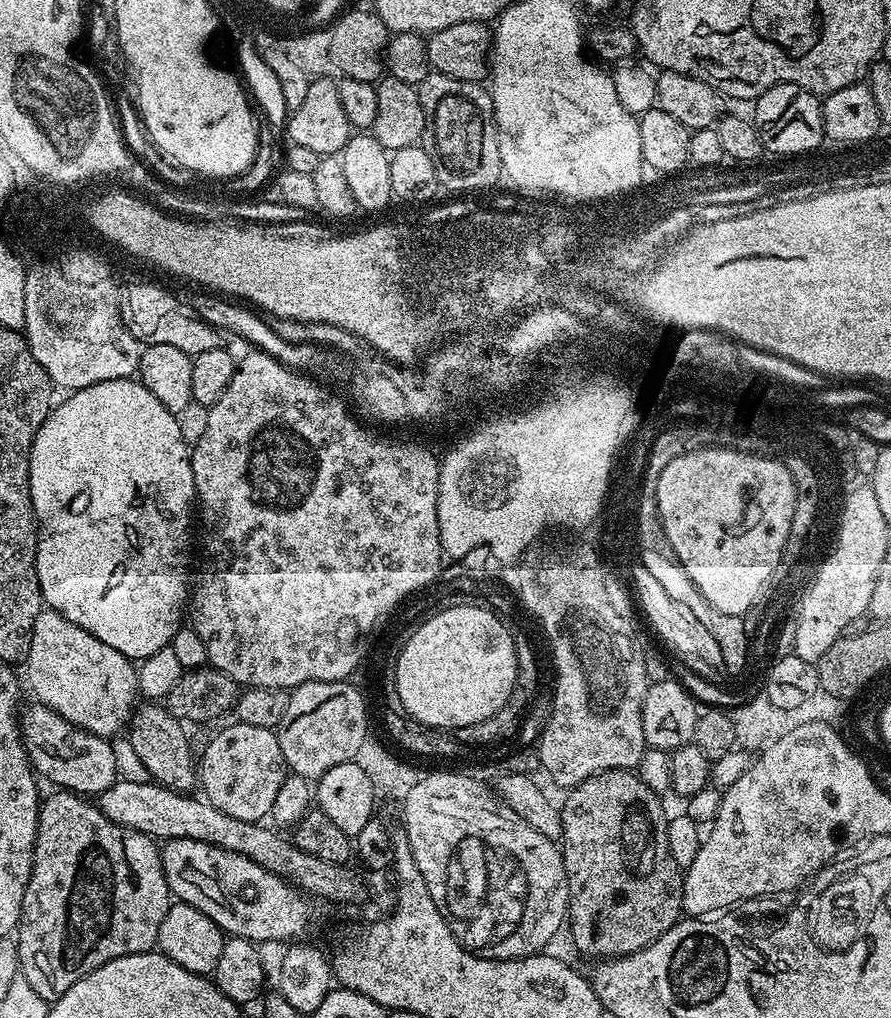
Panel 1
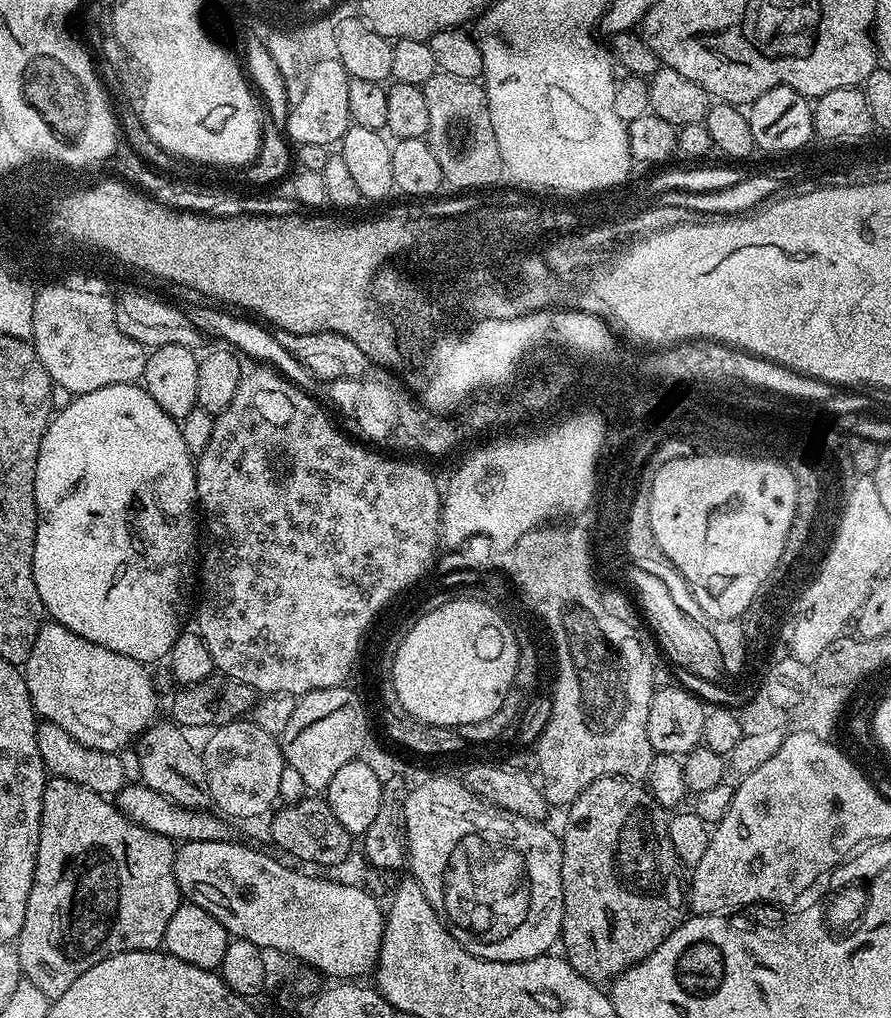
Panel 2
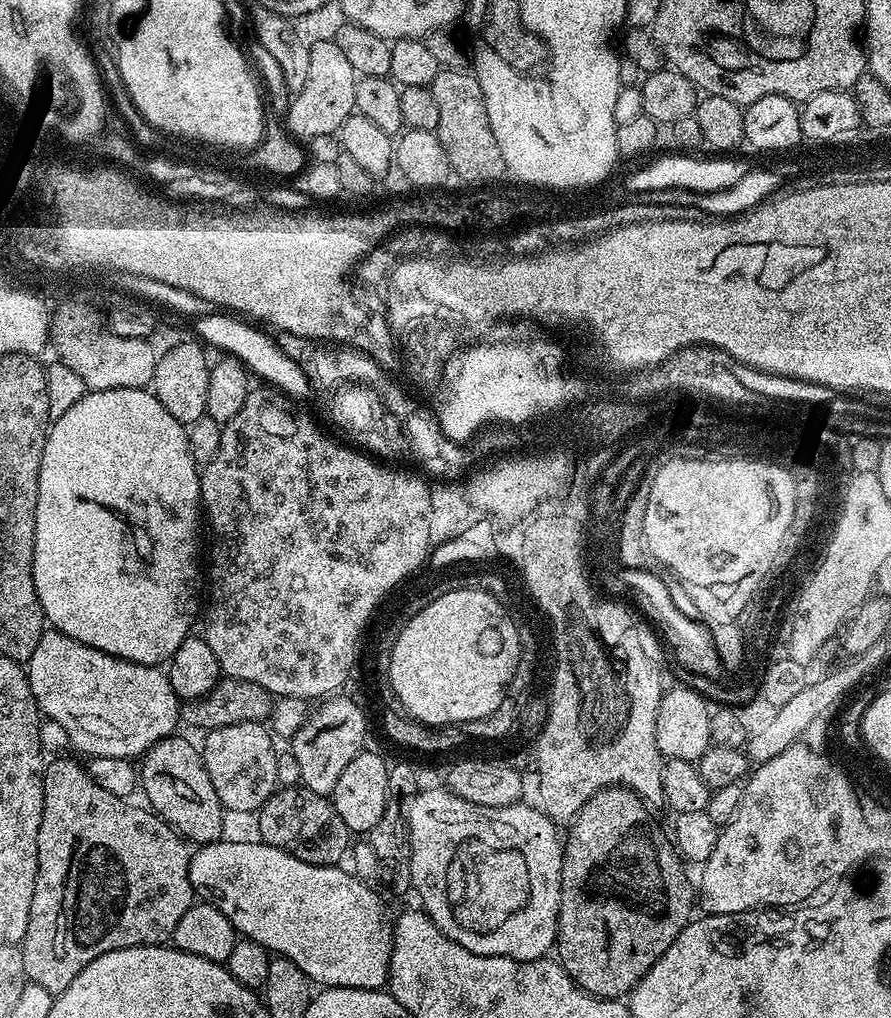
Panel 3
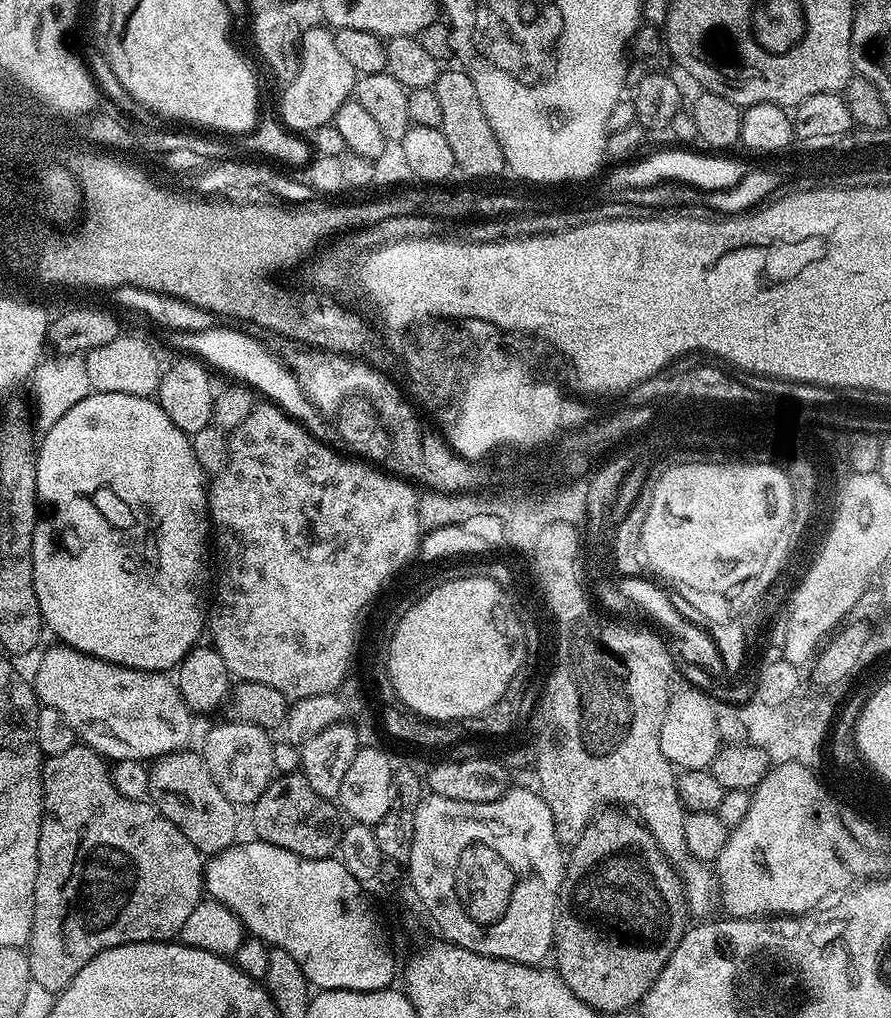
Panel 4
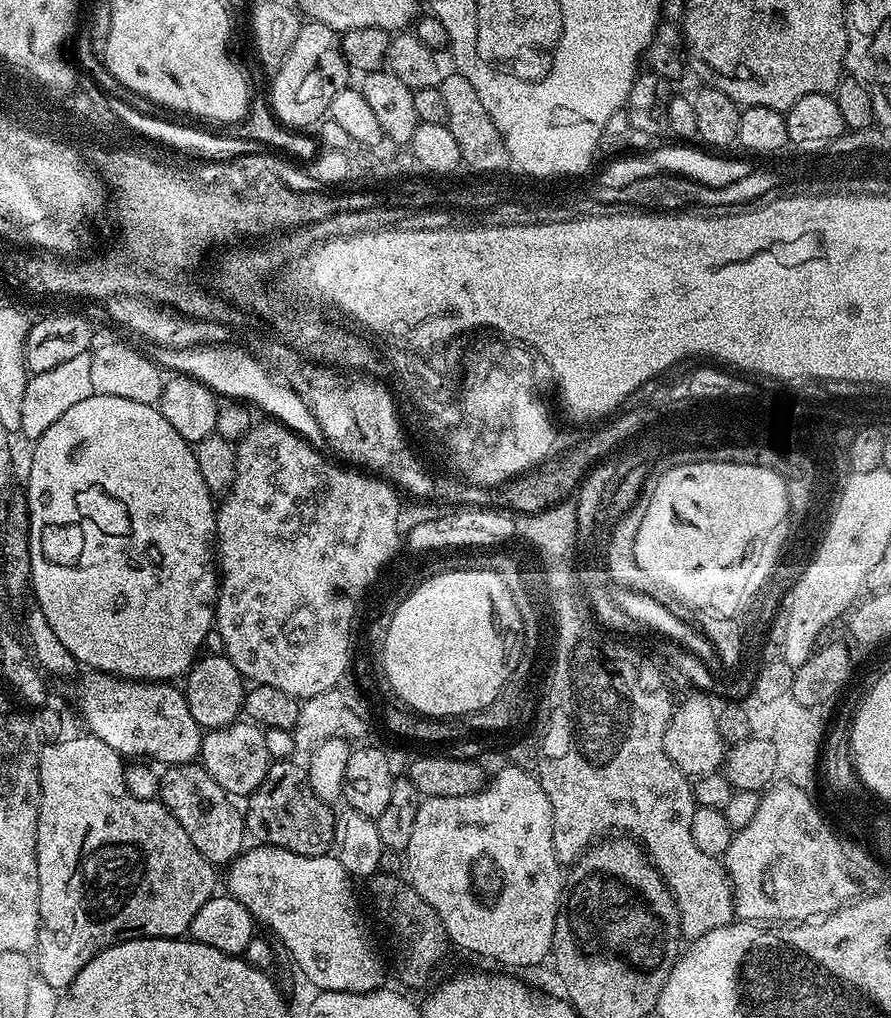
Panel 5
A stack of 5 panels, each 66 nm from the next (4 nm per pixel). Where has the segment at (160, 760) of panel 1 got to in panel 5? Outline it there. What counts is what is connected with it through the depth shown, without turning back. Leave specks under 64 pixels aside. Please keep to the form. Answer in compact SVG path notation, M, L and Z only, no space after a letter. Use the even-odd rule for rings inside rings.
M193 762L169 767L161 775L159 799L178 818L179 824L189 835L194 846L201 851L202 856L214 866L230 864L245 849L246 820L243 813L241 811L240 813L238 812L228 792L222 790L222 786L219 786L218 782L211 778L209 772L205 770L202 764Z

